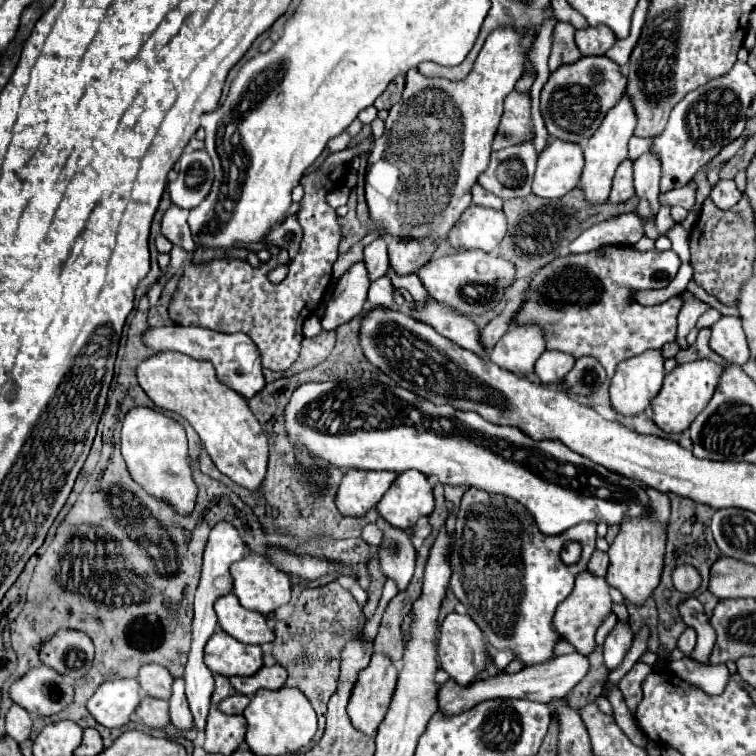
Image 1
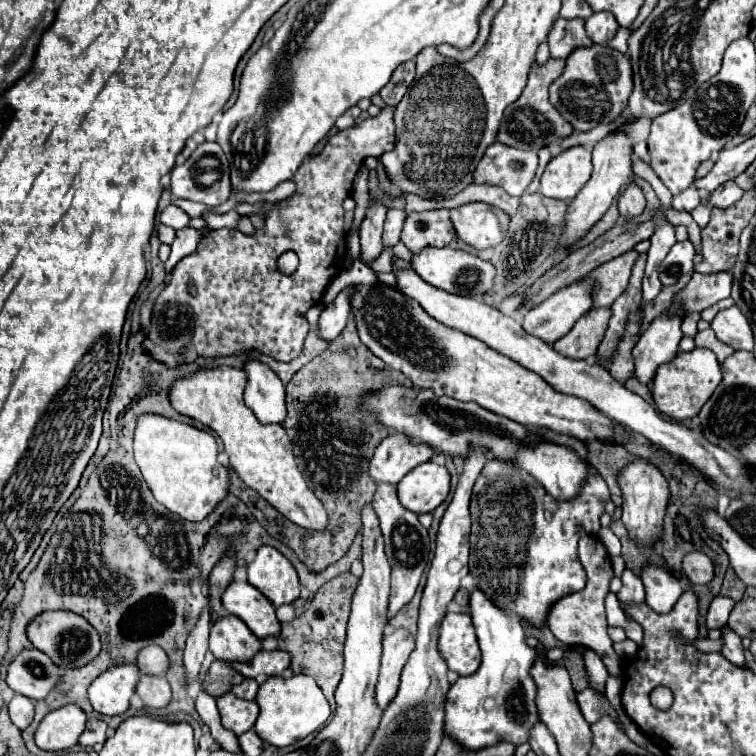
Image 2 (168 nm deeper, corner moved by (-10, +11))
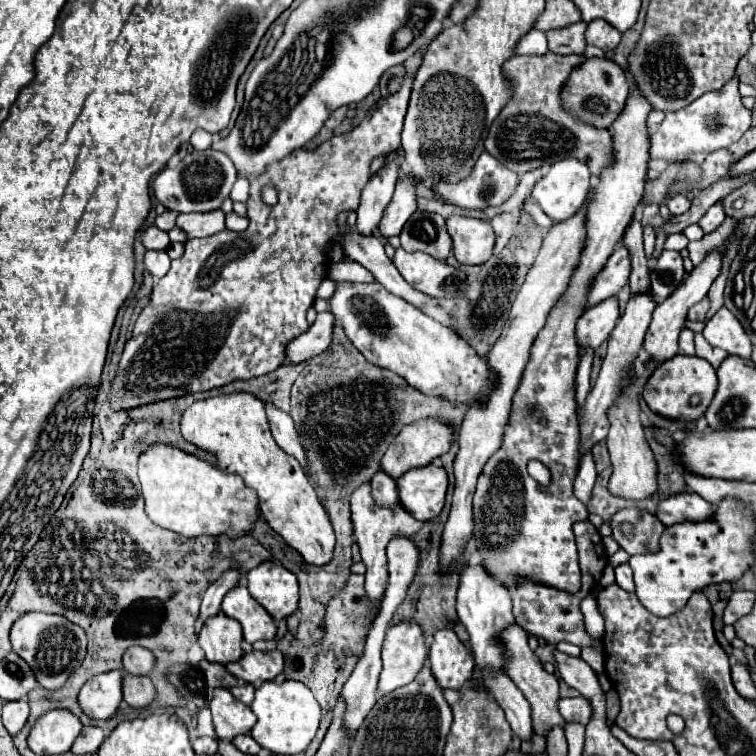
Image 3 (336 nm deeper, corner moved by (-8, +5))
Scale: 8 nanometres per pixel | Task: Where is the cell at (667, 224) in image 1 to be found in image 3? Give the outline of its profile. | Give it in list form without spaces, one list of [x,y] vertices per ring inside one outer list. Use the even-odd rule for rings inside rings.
[[[734,75],[722,89],[708,91],[688,107],[674,113],[666,113],[664,121],[650,135],[650,157],[678,165],[698,153],[710,153],[736,143],[750,127],[750,111],[740,101],[738,85],[740,79],[738,75]]]

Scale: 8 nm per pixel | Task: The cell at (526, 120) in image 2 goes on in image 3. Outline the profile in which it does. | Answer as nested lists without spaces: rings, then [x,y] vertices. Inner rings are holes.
[[[550,51],[542,57],[514,55],[504,63],[504,73],[514,79],[516,89],[512,101],[492,123],[490,133],[484,141],[486,151],[492,157],[516,173],[552,165],[564,157],[576,157],[590,167],[594,177],[598,177],[606,167],[610,167],[610,163],[614,163],[612,133],[608,129],[594,129],[590,125],[576,123],[560,107],[560,89],[578,63],[582,63],[582,55],[564,57]]]

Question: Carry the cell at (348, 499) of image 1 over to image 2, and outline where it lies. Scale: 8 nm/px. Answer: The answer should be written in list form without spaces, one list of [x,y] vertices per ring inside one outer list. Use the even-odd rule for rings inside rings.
[[[392,431],[392,433],[376,447],[374,457],[370,459],[370,473],[372,473],[372,477],[374,477],[376,483],[384,481],[384,483],[396,485],[408,471],[412,471],[412,467],[418,467],[420,463],[430,461],[430,457],[432,457],[434,453],[436,453],[436,451],[434,451],[432,447],[428,447],[426,443],[412,443],[404,433]]]

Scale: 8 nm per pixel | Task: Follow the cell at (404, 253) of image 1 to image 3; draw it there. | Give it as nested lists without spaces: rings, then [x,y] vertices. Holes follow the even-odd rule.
[[[416,211],[400,233],[402,249],[424,251],[436,259],[446,259],[452,251],[452,239],[446,231],[446,219],[436,213]]]

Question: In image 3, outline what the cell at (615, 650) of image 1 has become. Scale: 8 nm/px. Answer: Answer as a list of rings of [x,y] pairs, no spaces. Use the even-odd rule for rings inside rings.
[[[622,563],[616,567],[616,583],[624,589],[624,591],[632,591],[634,593],[634,581],[632,581],[632,569],[628,563]]]

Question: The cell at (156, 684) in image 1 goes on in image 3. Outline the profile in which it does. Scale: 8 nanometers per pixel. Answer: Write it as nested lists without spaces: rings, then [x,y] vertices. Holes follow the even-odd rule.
[[[130,647],[124,653],[124,669],[130,675],[148,675],[154,669],[156,661],[154,655],[148,649],[142,647]]]

